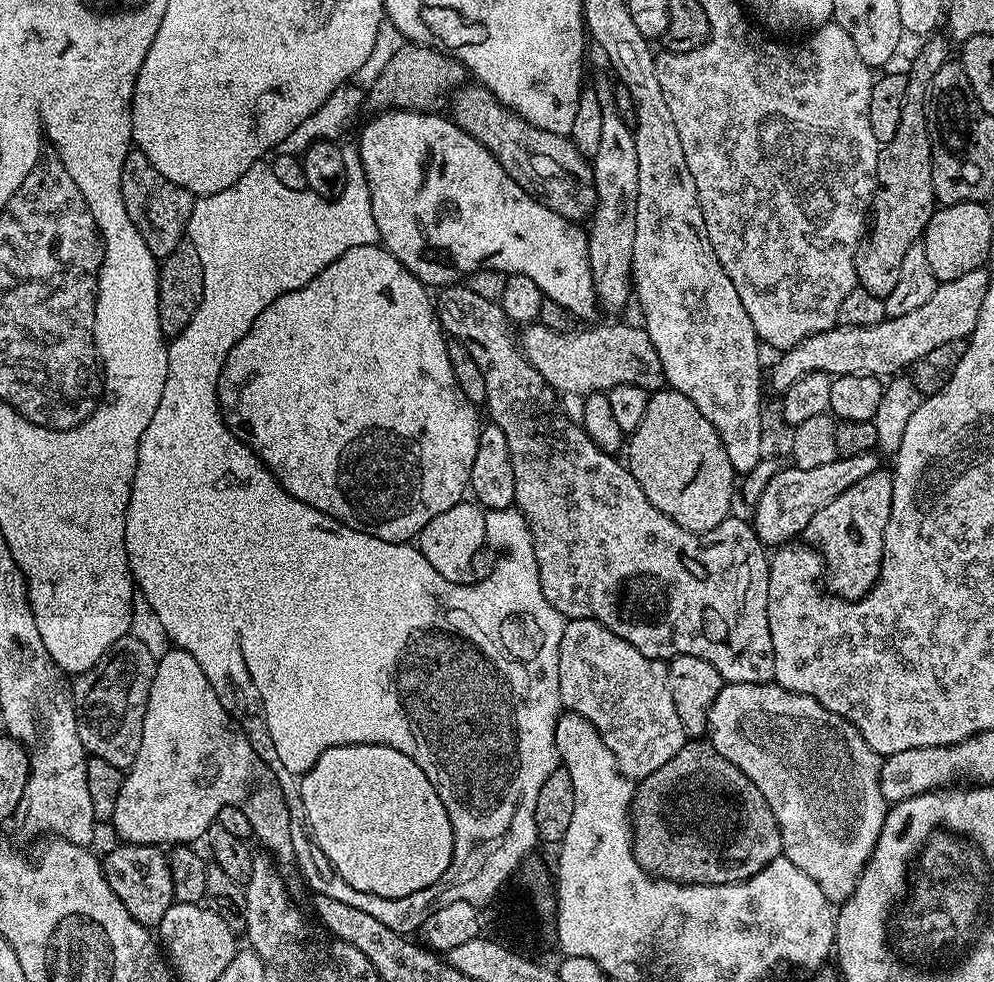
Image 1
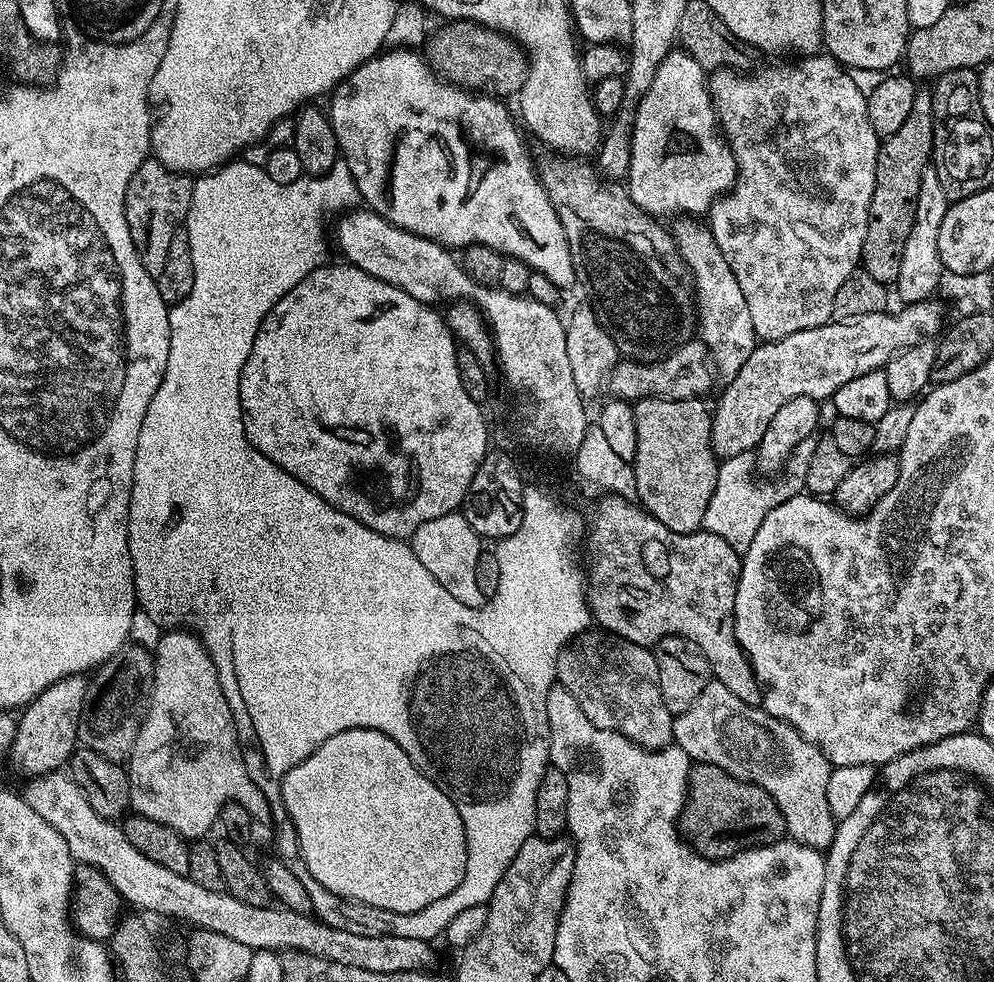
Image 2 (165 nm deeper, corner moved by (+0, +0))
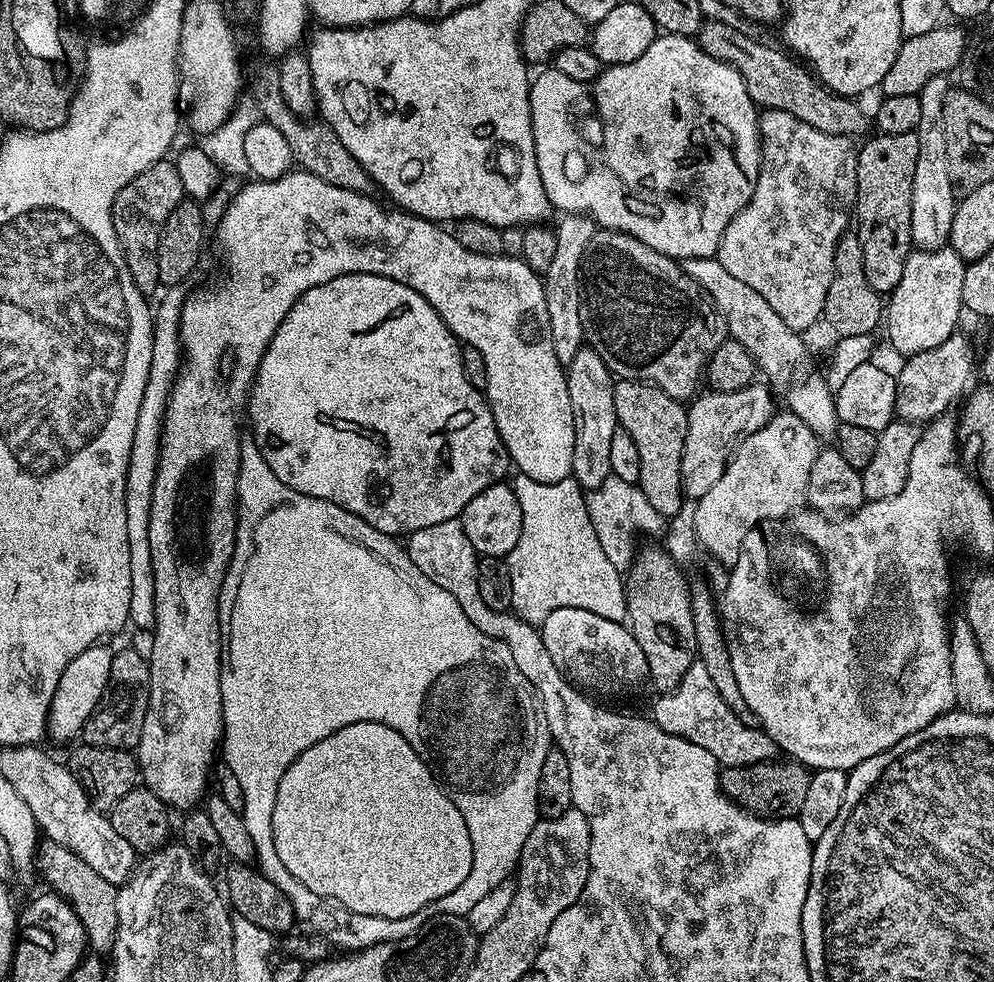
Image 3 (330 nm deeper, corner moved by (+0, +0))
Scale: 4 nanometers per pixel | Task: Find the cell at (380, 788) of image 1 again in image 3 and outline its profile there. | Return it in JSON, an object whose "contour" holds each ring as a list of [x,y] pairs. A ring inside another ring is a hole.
{"contour":[[[358,722],[330,734],[330,738],[322,738],[310,750],[304,753],[290,765],[282,774],[282,782],[278,782],[278,798],[274,802],[274,850],[278,850],[278,858],[282,858],[282,866],[307,886],[314,894],[325,896],[328,900],[337,900],[342,906],[354,910],[358,914],[374,914],[382,918],[406,918],[427,904],[446,898],[450,890],[458,890],[462,882],[466,882],[466,874],[470,874],[472,865],[472,847],[470,846],[470,830],[466,830],[466,818],[454,806],[454,802],[444,791],[436,773],[428,764],[398,734],[398,730],[390,730],[390,726],[378,722]]]}

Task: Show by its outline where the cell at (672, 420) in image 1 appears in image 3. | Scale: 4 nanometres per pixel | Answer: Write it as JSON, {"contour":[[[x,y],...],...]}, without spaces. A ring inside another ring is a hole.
{"contour":[[[641,380],[615,381],[614,409],[619,427],[634,438],[638,458],[642,458],[639,488],[644,492],[654,510],[665,518],[678,515],[686,504],[682,476],[682,456],[686,446],[688,409],[681,401],[670,398],[661,388],[643,384]]]}

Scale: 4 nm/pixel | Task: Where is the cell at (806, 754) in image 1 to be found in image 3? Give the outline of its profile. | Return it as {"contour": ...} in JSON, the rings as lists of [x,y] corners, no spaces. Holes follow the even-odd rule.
{"contour":[[[695,663],[682,674],[682,682],[672,692],[655,697],[650,719],[666,734],[674,734],[694,742],[694,746],[702,746],[702,750],[710,750],[714,758],[724,768],[746,766],[747,764],[763,764],[777,755],[778,749],[774,741],[759,726],[746,726],[738,714],[726,702],[722,702],[722,694],[718,694],[718,686],[706,674],[706,666]]]}

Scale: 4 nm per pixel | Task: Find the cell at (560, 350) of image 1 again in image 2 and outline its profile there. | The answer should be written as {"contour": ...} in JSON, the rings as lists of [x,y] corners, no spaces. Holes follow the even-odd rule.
{"contour":[[[693,338],[679,345],[663,358],[645,362],[639,358],[621,359],[607,378],[607,391],[615,399],[635,402],[648,396],[660,396],[663,400],[695,400],[712,388],[714,369],[708,347]]]}

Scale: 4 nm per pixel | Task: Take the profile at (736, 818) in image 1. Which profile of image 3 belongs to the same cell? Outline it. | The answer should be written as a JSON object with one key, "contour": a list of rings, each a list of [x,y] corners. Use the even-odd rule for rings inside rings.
{"contour":[[[795,762],[776,763],[724,768],[720,774],[720,788],[728,795],[728,799],[735,804],[741,804],[747,812],[752,812],[755,816],[769,820],[791,820],[799,817],[802,802],[806,802],[806,786],[810,786],[809,769]]]}

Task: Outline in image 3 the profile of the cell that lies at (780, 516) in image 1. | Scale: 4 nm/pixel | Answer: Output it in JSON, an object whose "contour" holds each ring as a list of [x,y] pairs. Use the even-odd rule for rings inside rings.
{"contour":[[[957,334],[940,346],[907,357],[903,363],[900,372],[895,373],[896,416],[909,422],[931,422],[945,415],[948,407],[965,395],[964,387],[972,376],[972,348],[963,334]]]}

